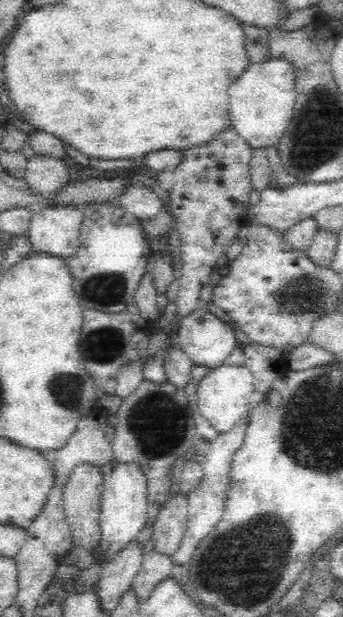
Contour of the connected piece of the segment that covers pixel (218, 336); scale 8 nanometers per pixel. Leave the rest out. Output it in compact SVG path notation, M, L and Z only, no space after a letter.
M203 303L181 319L180 350L195 365L214 368L232 352L236 341L230 324L223 322Z

